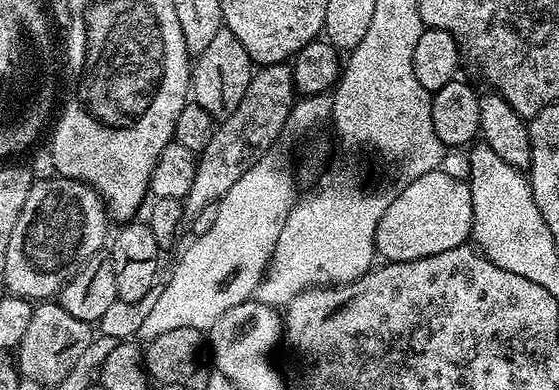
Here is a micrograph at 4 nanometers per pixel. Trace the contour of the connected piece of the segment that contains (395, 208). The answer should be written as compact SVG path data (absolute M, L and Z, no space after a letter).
M445 169L431 170L429 173L423 173L421 177L417 177L410 181L410 183L404 184L400 190L399 195L395 195L388 209L385 209L385 214L381 217L381 221L377 225L377 233L374 234L374 243L376 254L386 262L400 263L401 261L415 261L420 260L421 257L433 256L435 253L445 253L448 249L455 249L457 247L464 246L469 240L472 231L472 219L473 219L473 207L472 207L472 191L470 184L463 178L459 179L455 175L451 175L446 172Z

